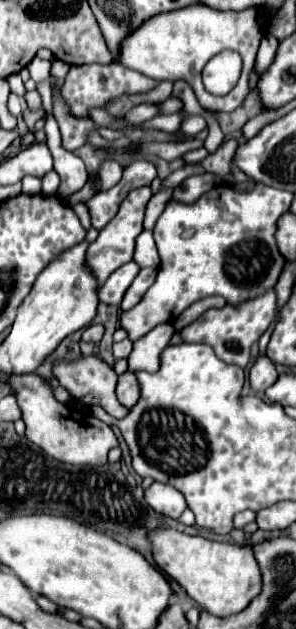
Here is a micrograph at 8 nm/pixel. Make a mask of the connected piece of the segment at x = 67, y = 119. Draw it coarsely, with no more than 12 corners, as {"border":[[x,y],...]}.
{"border":[[53,87],[53,114],[61,128],[63,148],[73,152],[95,130],[89,118],[71,116]]}

